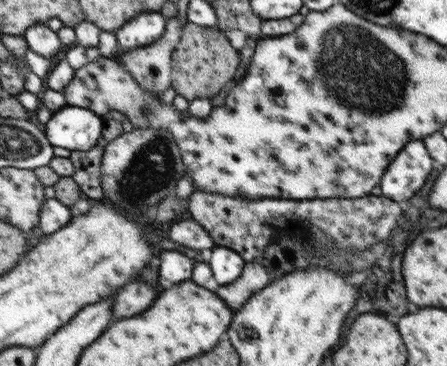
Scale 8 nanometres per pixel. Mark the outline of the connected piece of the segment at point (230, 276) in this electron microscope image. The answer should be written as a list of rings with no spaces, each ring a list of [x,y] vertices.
[[[215,246],[212,249],[209,266],[214,280],[220,285],[227,285],[240,278],[246,261],[230,248]]]

